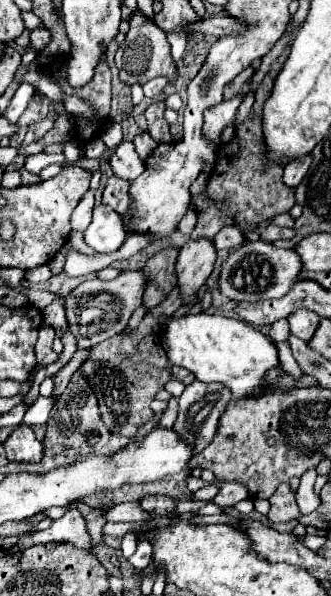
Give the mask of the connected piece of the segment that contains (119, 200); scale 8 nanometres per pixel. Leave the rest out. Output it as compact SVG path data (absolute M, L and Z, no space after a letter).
M109 177L103 189L103 203L113 207L119 215L123 215L129 205L127 191L129 191L129 181L123 181L119 177Z

